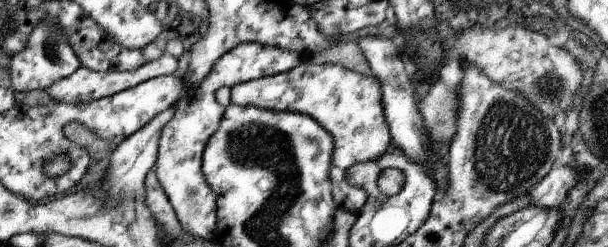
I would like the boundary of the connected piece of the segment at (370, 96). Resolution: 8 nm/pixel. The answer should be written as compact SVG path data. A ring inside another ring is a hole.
M305 61L287 72L230 86L230 102L239 106L253 105L261 109L301 113L320 123L334 138L332 168L328 170L333 199L337 208L357 214L367 195L362 188L348 181L347 170L358 162L377 158L390 144L381 91L375 77L361 76L337 64L316 65Z

